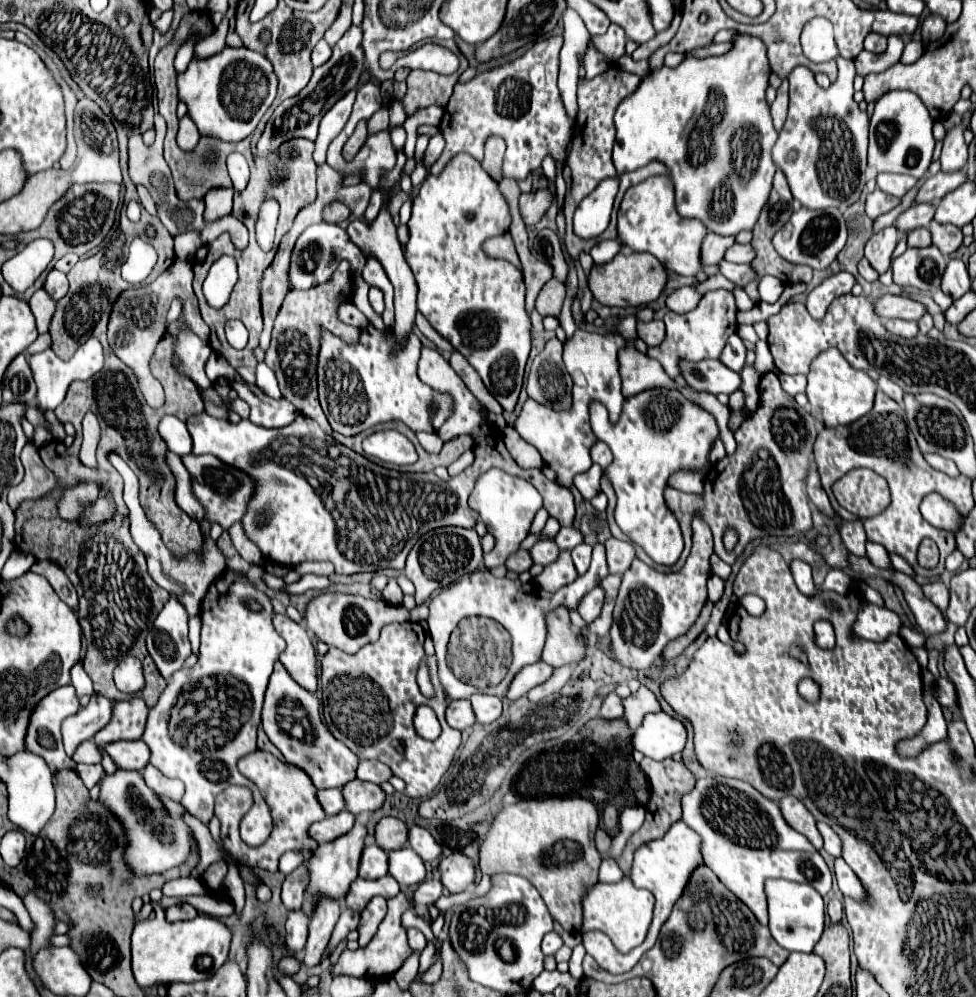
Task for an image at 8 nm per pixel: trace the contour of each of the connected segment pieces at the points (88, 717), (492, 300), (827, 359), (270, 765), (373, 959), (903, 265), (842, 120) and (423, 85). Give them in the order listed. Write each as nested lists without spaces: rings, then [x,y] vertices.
[[[91,695],[91,701],[87,707],[79,709],[79,713],[67,717],[61,725],[65,751],[69,757],[73,757],[75,749],[91,739],[99,729],[103,729],[113,717],[113,701],[109,701],[103,695]]]
[[[455,155],[441,175],[425,179],[407,225],[411,239],[405,259],[419,285],[417,309],[437,325],[437,333],[453,337],[453,349],[473,365],[485,387],[511,413],[531,351],[531,317],[525,309],[521,271],[509,261],[489,259],[481,249],[485,239],[503,235],[511,227],[509,205],[499,183],[471,155]]]
[[[837,349],[823,351],[811,363],[811,371],[807,375],[807,397],[813,407],[811,415],[825,427],[851,425],[853,421],[867,415],[875,405],[875,393],[877,383],[865,371],[853,369]]]
[[[253,751],[251,755],[243,757],[239,761],[239,771],[241,775],[245,775],[249,781],[253,781],[257,785],[257,789],[263,793],[267,805],[271,807],[271,817],[273,817],[273,829],[269,839],[259,845],[259,847],[251,847],[245,845],[243,839],[239,837],[239,833],[231,827],[221,827],[221,839],[223,845],[229,853],[233,853],[233,857],[249,867],[259,867],[265,871],[279,871],[279,859],[283,853],[287,851],[309,851],[313,853],[319,843],[309,835],[309,827],[315,821],[323,821],[325,819],[325,811],[317,801],[317,787],[313,785],[311,777],[299,769],[297,765],[291,765],[287,761],[277,759],[275,755],[271,755],[269,751]]]
[[[399,893],[391,899],[387,899],[387,915],[379,925],[379,931],[375,933],[375,937],[369,941],[369,945],[359,947],[355,951],[345,949],[339,957],[339,961],[331,967],[331,977],[339,977],[339,975],[349,975],[349,977],[361,977],[361,979],[387,979],[391,975],[395,975],[403,963],[407,961],[407,957],[413,953],[413,949],[407,943],[407,929],[401,923],[401,915],[407,909],[413,909],[411,899],[405,893]]]
[[[935,245],[925,249],[907,249],[893,261],[893,281],[899,287],[913,287],[927,293],[941,289],[941,277],[945,271],[945,257]]]
[[[839,57],[839,77],[829,89],[821,89],[815,83],[813,73],[807,67],[795,67],[789,73],[789,115],[773,147],[773,161],[787,175],[793,197],[807,209],[847,209],[859,201],[865,187],[867,169],[867,137],[869,137],[869,115],[861,111],[853,99],[853,77],[855,65],[851,59]]]
[[[411,71],[407,77],[407,93],[401,99],[407,117],[431,105],[447,107],[453,95],[453,85],[459,81],[461,73],[463,71],[455,75],[439,75],[435,71]]]

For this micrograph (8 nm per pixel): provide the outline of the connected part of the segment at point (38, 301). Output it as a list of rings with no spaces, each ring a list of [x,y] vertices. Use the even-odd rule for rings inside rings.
[[[41,287],[33,293],[33,297],[29,299],[29,305],[31,305],[31,311],[37,319],[37,329],[39,333],[47,333],[49,331],[49,325],[51,325],[51,319],[53,319],[53,313],[55,313],[55,299],[49,297],[49,293]]]

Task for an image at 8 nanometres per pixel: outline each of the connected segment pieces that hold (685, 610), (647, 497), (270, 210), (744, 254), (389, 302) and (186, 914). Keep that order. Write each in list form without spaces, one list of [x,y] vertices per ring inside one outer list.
[[[693,521],[693,549],[677,573],[659,573],[635,559],[623,573],[623,583],[615,601],[613,627],[611,627],[611,649],[619,663],[629,669],[651,669],[661,665],[661,655],[669,641],[685,635],[695,621],[703,605],[707,603],[707,579],[711,575],[709,557],[713,555],[713,537],[703,521]]]
[[[649,389],[643,391],[635,397],[625,399],[623,403],[623,413],[617,425],[611,425],[608,417],[608,411],[600,402],[594,401],[589,405],[591,413],[591,427],[595,435],[609,445],[613,451],[613,463],[605,469],[605,475],[615,487],[617,493],[617,507],[615,507],[615,521],[621,527],[621,531],[637,545],[645,549],[645,553],[661,565],[675,565],[677,559],[683,553],[683,535],[677,517],[665,503],[665,489],[667,481],[671,475],[679,471],[689,471],[689,473],[699,473],[707,471],[711,467],[709,461],[709,451],[713,441],[719,437],[719,429],[715,423],[715,417],[699,407],[697,403],[689,401],[681,391],[677,389]]]
[[[265,199],[265,203],[261,205],[261,211],[259,211],[259,221],[257,221],[257,243],[263,251],[273,249],[277,215],[279,215],[279,205],[273,199]]]
[[[747,243],[747,245],[733,245],[727,251],[725,261],[731,261],[731,263],[751,263],[755,259],[755,249],[751,249],[751,247],[753,247],[751,243]]]
[[[371,257],[367,259],[367,265],[363,269],[363,279],[369,287],[379,287],[383,293],[385,293],[385,311],[383,311],[383,321],[385,321],[385,327],[391,329],[393,321],[395,321],[395,307],[393,307],[393,285],[387,277],[387,273],[383,271],[383,265]]]
[[[177,903],[169,909],[165,909],[165,913],[167,913],[169,921],[185,921],[185,919],[195,919],[195,915],[199,915],[197,909],[189,903]]]

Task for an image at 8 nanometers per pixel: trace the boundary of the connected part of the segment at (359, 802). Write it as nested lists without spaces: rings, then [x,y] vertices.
[[[349,781],[343,787],[343,797],[347,803],[347,809],[355,815],[367,813],[367,811],[377,811],[385,803],[385,791],[375,785],[375,783],[365,783],[365,781]]]

